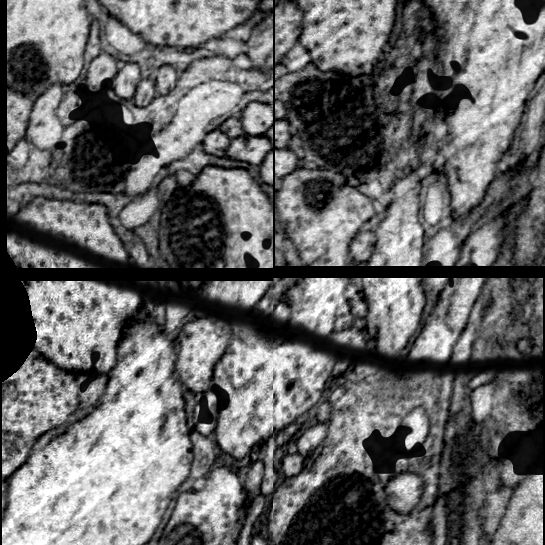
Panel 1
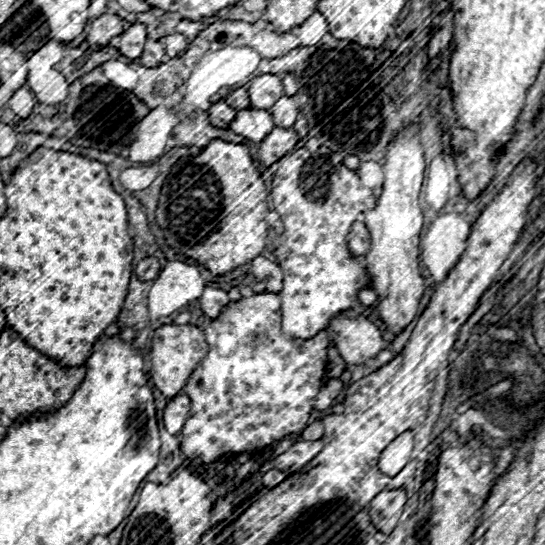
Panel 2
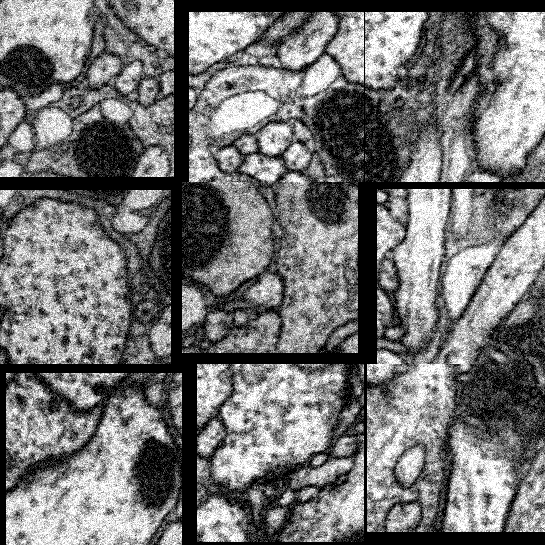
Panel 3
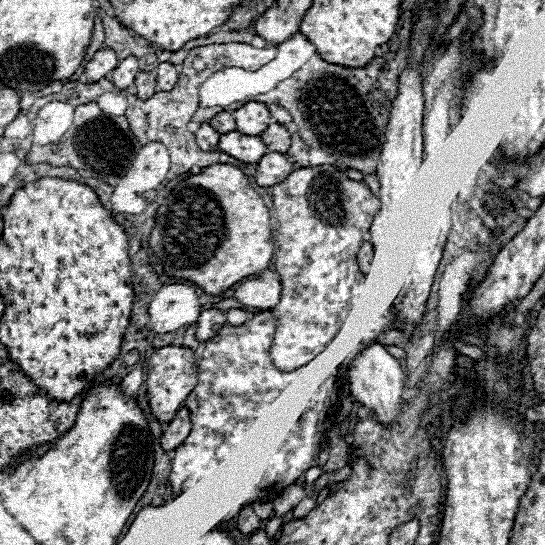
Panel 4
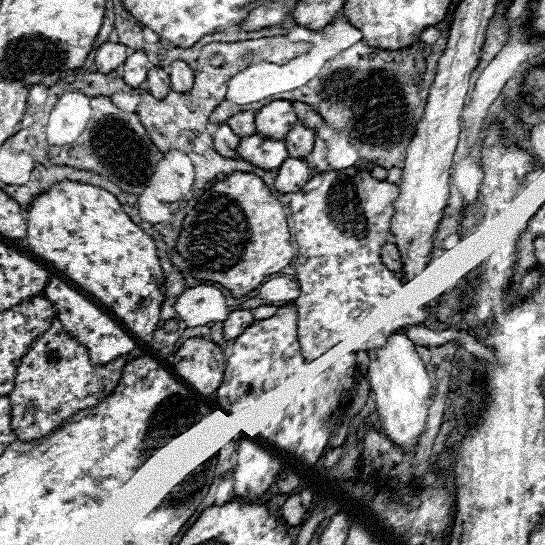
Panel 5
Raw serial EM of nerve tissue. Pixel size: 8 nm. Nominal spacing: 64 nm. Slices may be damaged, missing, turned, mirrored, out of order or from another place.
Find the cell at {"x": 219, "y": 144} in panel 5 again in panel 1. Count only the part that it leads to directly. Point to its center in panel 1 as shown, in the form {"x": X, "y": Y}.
{"x": 215, "y": 143}

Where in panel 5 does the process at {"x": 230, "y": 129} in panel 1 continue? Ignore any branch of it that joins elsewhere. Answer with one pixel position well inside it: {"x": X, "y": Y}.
{"x": 243, "y": 125}

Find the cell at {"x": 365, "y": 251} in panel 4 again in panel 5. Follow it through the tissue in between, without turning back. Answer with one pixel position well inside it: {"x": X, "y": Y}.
{"x": 391, "y": 256}

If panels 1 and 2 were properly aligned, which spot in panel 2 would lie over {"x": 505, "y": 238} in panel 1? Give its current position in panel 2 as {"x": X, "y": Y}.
{"x": 512, "y": 236}

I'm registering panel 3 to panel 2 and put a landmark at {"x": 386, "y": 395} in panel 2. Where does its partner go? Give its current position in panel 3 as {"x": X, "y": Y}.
{"x": 395, "y": 404}

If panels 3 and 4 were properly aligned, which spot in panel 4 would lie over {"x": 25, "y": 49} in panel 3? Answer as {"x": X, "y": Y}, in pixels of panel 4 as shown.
{"x": 26, "y": 41}

